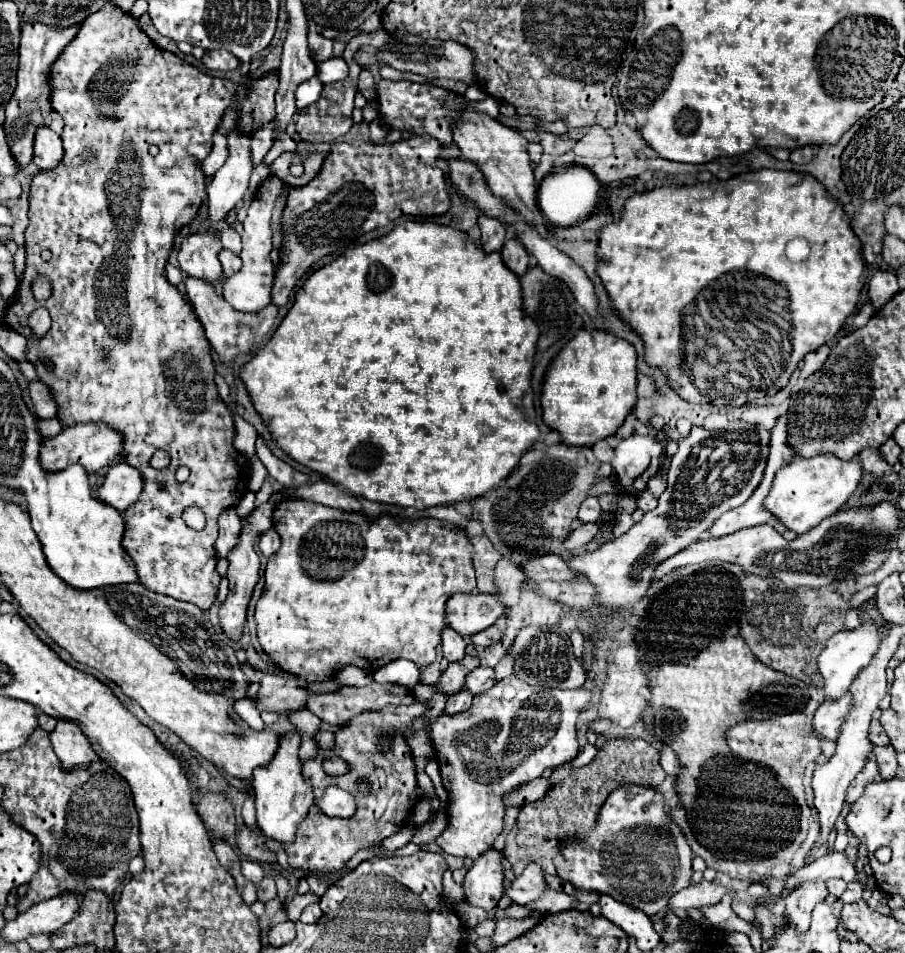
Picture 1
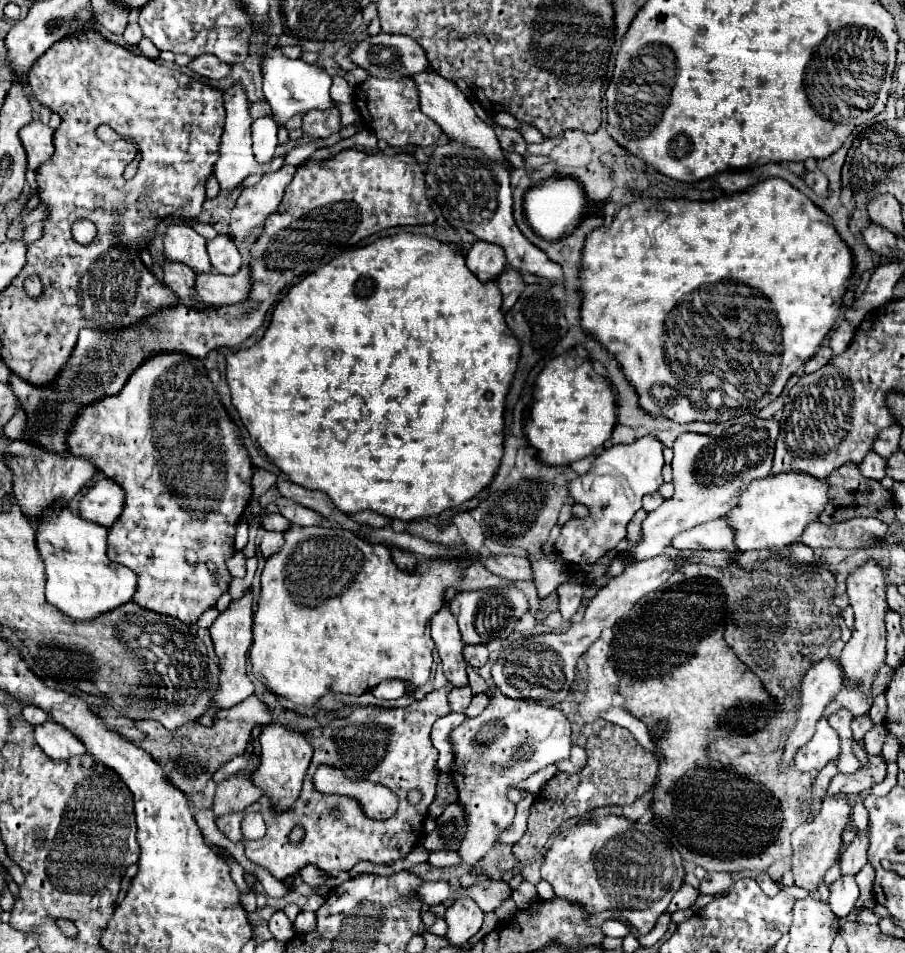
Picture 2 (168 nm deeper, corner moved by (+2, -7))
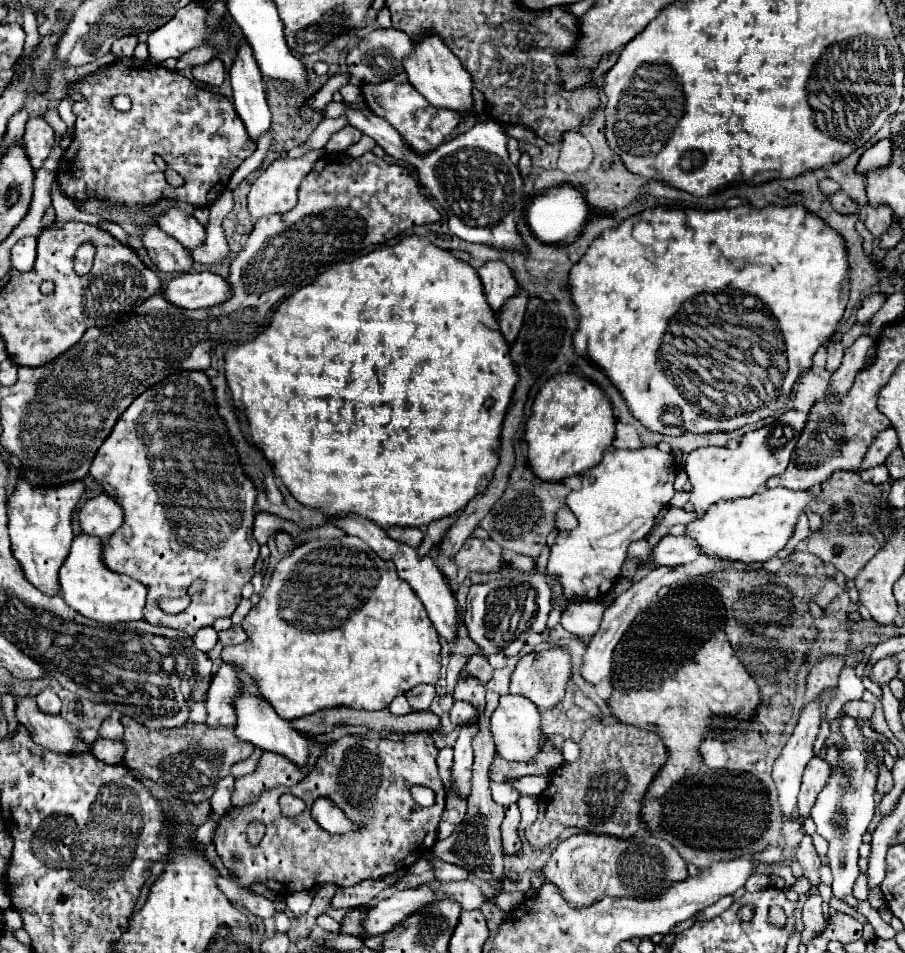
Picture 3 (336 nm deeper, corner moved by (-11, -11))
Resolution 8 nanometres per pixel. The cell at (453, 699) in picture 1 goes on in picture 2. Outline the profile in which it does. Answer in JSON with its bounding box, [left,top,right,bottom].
[431,713,465,772]

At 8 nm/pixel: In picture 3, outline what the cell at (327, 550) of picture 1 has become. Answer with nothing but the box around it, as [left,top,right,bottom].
[222,535,440,719]

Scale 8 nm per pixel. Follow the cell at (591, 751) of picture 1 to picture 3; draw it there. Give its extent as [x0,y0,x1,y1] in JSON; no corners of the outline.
[490,783,520,807]

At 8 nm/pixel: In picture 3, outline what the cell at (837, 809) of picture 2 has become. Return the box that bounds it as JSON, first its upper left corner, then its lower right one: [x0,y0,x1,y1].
[796,835,822,887]

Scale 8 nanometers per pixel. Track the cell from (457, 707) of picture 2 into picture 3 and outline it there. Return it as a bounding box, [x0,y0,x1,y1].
[450,701,476,725]

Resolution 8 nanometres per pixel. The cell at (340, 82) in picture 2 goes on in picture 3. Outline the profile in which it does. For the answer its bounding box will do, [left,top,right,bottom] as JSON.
[340,85,362,103]

